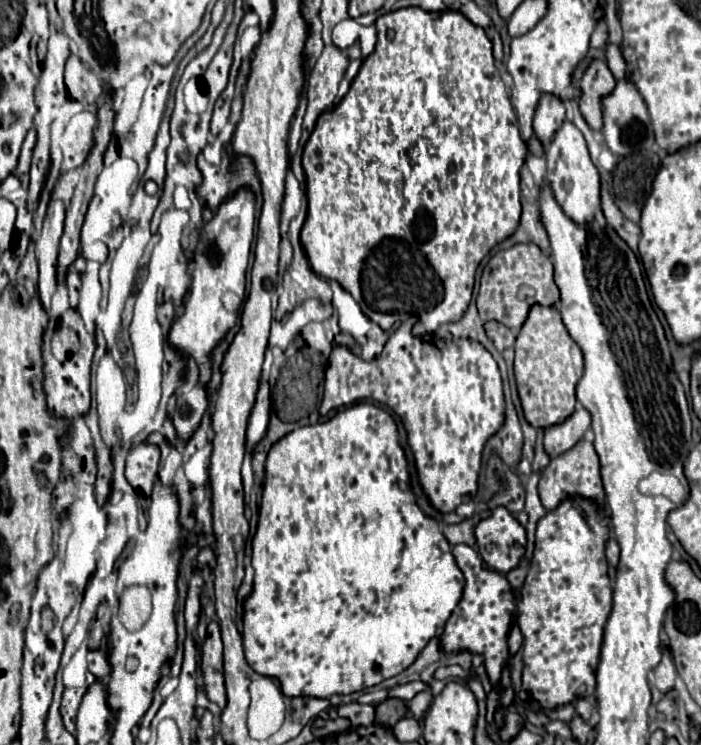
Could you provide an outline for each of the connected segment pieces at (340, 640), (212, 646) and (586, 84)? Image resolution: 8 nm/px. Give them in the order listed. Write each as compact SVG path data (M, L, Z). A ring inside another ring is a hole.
M358 402L336 412L330 420L314 426L302 426L278 440L266 458L266 478L260 502L256 534L252 538L254 588L244 600L244 652L248 664L262 676L276 678L286 696L316 696L330 698L334 694L352 694L380 684L406 670L422 648L446 624L452 610L462 598L464 574L458 568L450 544L446 542L436 520L426 518L416 506L410 490L410 474L404 450L398 444L398 430L390 414L372 402Z
M214 618L208 622L206 640L202 644L200 668L202 668L204 692L208 700L224 708L226 688L224 688L224 670L222 670L222 640L220 640L220 626Z
M592 60L580 80L580 112L592 130L602 128L602 106L600 100L604 94L612 92L616 80L604 60Z

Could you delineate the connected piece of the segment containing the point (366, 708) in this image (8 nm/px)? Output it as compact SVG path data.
M357 702L344 704L338 708L338 716L348 718L352 726L368 726L374 722L374 706Z

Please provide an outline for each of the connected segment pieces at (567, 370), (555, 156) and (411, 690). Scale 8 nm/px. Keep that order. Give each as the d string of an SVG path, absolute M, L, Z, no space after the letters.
M534 304L516 338L514 358L514 374L526 420L534 428L548 428L564 422L574 412L576 404L574 388L582 372L584 372L582 350L570 338L560 318L560 312L552 306Z
M564 120L564 124L552 136L546 148L546 160L548 160L546 180L550 180L556 202L576 224L582 226L590 222L594 218L594 212L600 208L600 176L590 160L582 132L572 122Z
M416 680L416 682L408 682L404 686L396 686L394 690L390 690L390 696L392 698L402 698L402 700L410 700L414 698L418 692L422 690L428 690L428 686L422 682L422 680Z

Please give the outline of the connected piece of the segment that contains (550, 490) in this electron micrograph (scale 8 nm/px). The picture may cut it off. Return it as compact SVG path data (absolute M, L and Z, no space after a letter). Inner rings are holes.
M580 440L574 448L570 448L570 452L564 452L562 456L552 458L548 468L542 472L538 490L540 490L540 500L548 512L554 510L564 498L576 496L576 494L580 494L584 498L594 498L594 500L598 500L600 506L604 506L604 488L602 488L602 480L600 480L600 464L598 464L598 454L596 454L592 442Z

